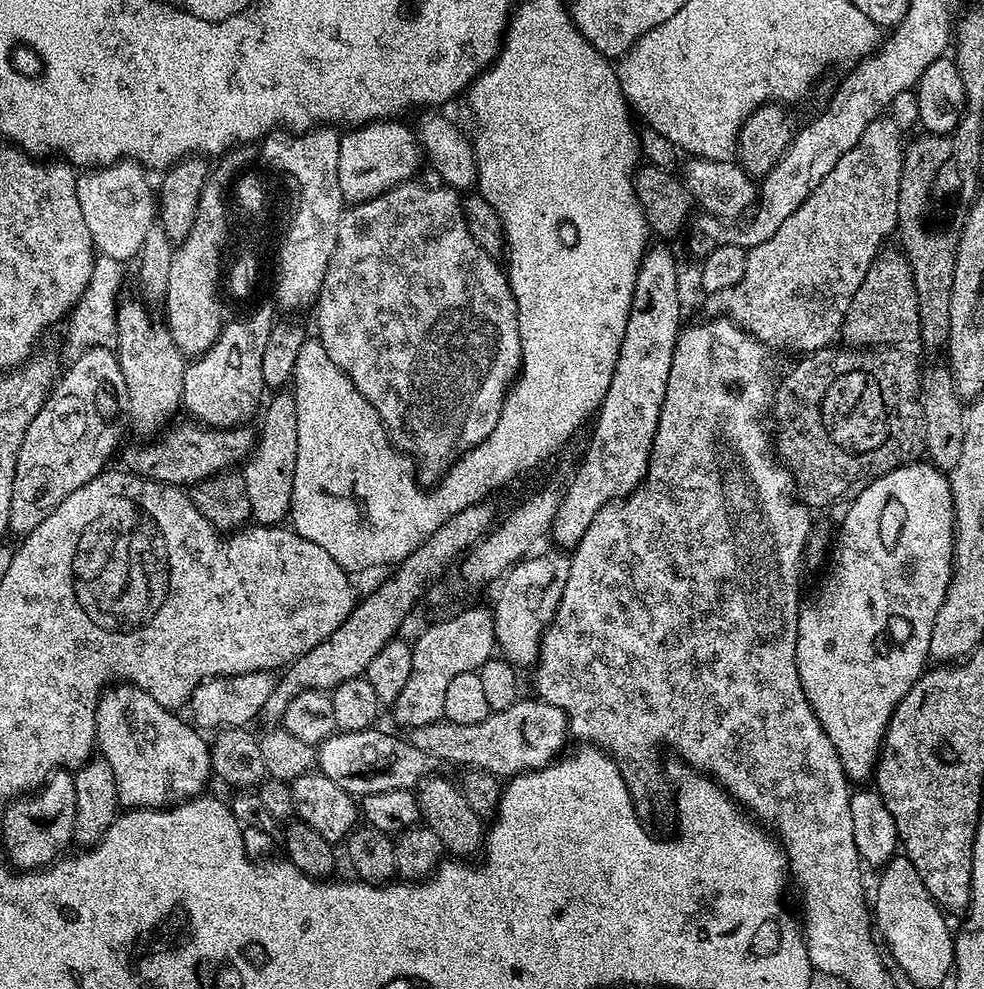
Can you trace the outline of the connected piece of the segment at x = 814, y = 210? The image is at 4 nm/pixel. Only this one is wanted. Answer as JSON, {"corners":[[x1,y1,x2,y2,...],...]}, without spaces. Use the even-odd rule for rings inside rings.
{"corners":[[881,118,870,122,870,126,866,126,860,141,849,152,842,154,842,158,838,158,838,166,834,166,834,170,830,170,830,174,826,174,826,178,822,178,822,182,810,194,810,198,806,198,806,202,802,202,802,206,798,206,798,210,794,210,794,214,790,214,790,218,786,218,786,222,782,222,782,226,778,226,778,230,774,230,774,235,766,238,766,242,747,249,748,257,746,258,746,270,742,273,742,282,738,282,738,286,734,286,730,290,711,293,707,297,708,308,712,311,709,313,723,314,727,319,733,320,736,325,750,333,769,350,789,348,790,351,796,352,795,354,807,354,829,347,835,341,832,339,837,339,840,336,840,327,844,324,844,315,846,310,850,310,850,302,854,298,858,286,862,286,862,278,866,278,866,270,870,270,874,258,885,247,886,241,884,239,896,232,898,186,902,182,905,145,900,144,899,126,888,119]]}

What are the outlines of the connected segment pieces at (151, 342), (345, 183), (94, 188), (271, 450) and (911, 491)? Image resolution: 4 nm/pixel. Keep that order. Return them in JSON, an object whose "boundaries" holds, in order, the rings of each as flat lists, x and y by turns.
{"boundaries":[[[124,298,119,301,114,351,122,366,122,378,126,378,131,427,136,427,144,435,141,437,152,438,163,433,173,423,172,415,181,411,186,358,178,350,167,323,163,319,155,320,148,313,149,305,137,300]],[[399,119,374,120,371,124,352,126,340,137,338,146,338,186,345,201,349,205,361,204,364,200,374,198,386,190,390,190,399,184,407,184,413,179,412,176,422,164,422,149,420,141,416,139,416,133,411,127,408,128]],[[118,160,114,164,105,164,98,168,85,171,83,174,77,175,76,189,78,190,78,206,82,206,82,218,86,218,86,226,90,229,90,238,99,255,109,256,121,262,128,262,128,260,135,261,139,257,142,250,142,242,146,242,146,234,157,223,158,220,158,200,154,195,154,184,148,181,149,173,145,171,141,165,137,164,135,160]],[[288,390,275,393,272,401,269,399,263,405,264,421,260,424,260,432,256,436,256,447,251,456,242,465,242,475,246,482,246,495,250,497,252,520,256,524,280,526,289,519,292,510,292,491,294,490,294,462,298,458,298,406,295,395]],[[913,462,890,470,890,474,880,476,870,486,866,486,866,490,862,490,862,494,858,494,848,506,848,513,840,524,840,533,837,536,835,533,834,536,834,547,830,552,832,561,828,564,828,577,821,582,820,589,813,594,812,600,805,599,800,605,796,665,798,678,802,682,802,690,822,730,826,730,826,738,834,742,834,750,838,750,842,770,848,775,849,781,868,782,873,779,876,761,880,759,880,750,884,742,884,731,888,729,888,723,898,702,906,698,906,694,912,689,916,679,924,675,926,665,929,663,928,651,930,650,930,634,934,630,934,618,938,618,938,606,942,606,946,598,946,590,950,586,952,577,952,540,956,536,956,527,954,526,954,502,949,477,939,472,931,462]]]}

